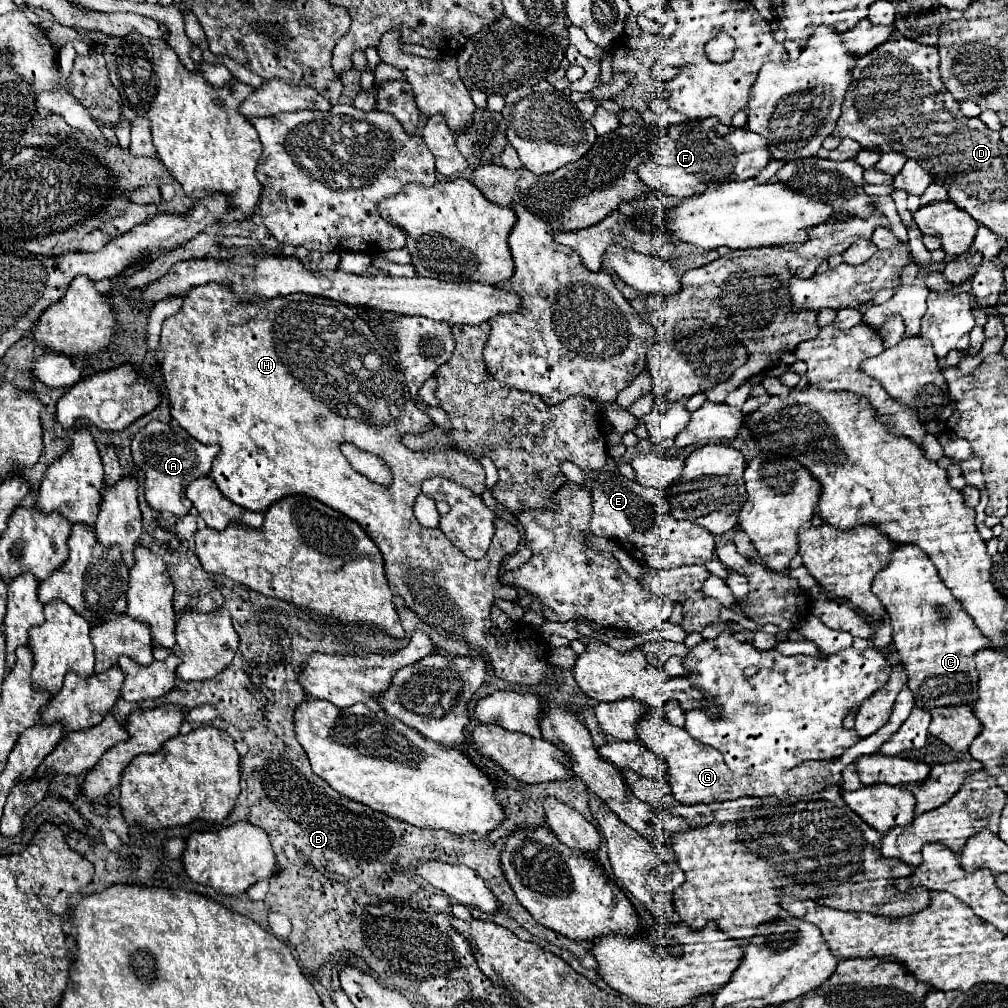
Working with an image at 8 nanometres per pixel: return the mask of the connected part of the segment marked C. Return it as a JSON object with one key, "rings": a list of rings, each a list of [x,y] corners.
{"rings":[[[898,546],[890,564],[876,574],[872,592],[890,616],[892,640],[900,654],[900,664],[908,672],[906,686],[912,690],[916,706],[926,712],[940,706],[972,706],[978,684],[974,654],[990,642],[962,612],[930,558],[918,546]]]}

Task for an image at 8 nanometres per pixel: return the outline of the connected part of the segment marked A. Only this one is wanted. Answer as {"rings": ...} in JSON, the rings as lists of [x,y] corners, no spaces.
{"rings":[[[148,422],[132,440],[134,464],[146,472],[146,502],[158,512],[170,512],[174,516],[184,516],[190,512],[192,502],[186,498],[186,486],[200,476],[208,476],[212,460],[220,448],[214,444],[200,444],[176,422]]]}

